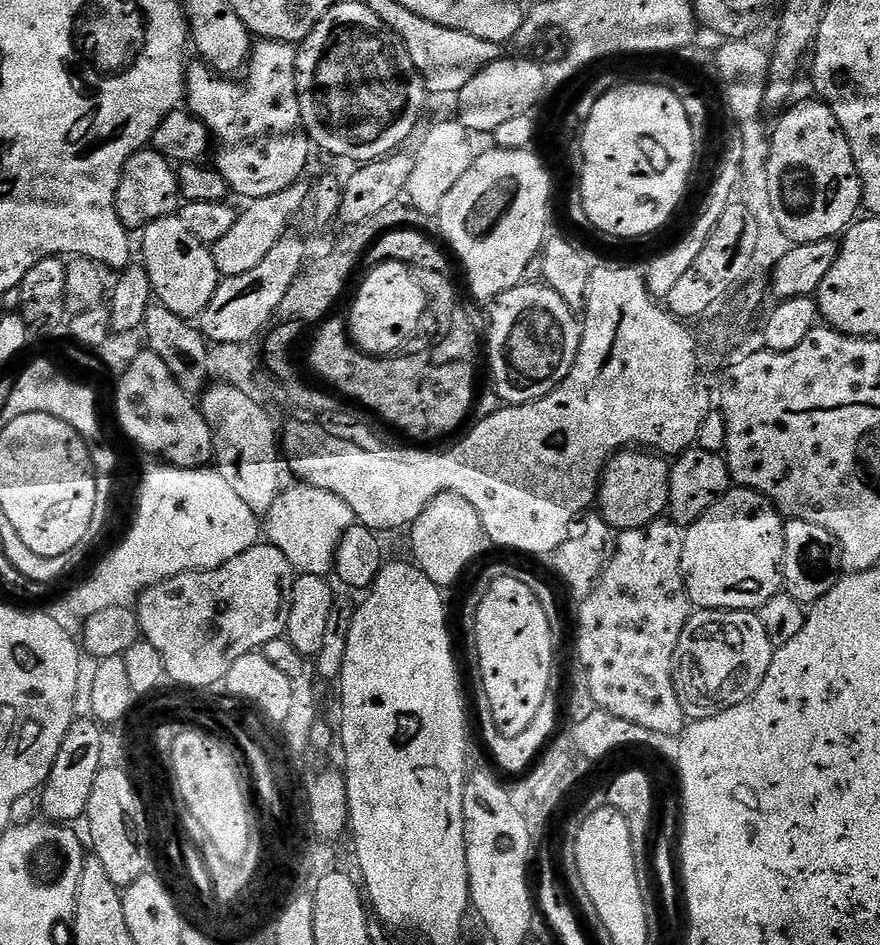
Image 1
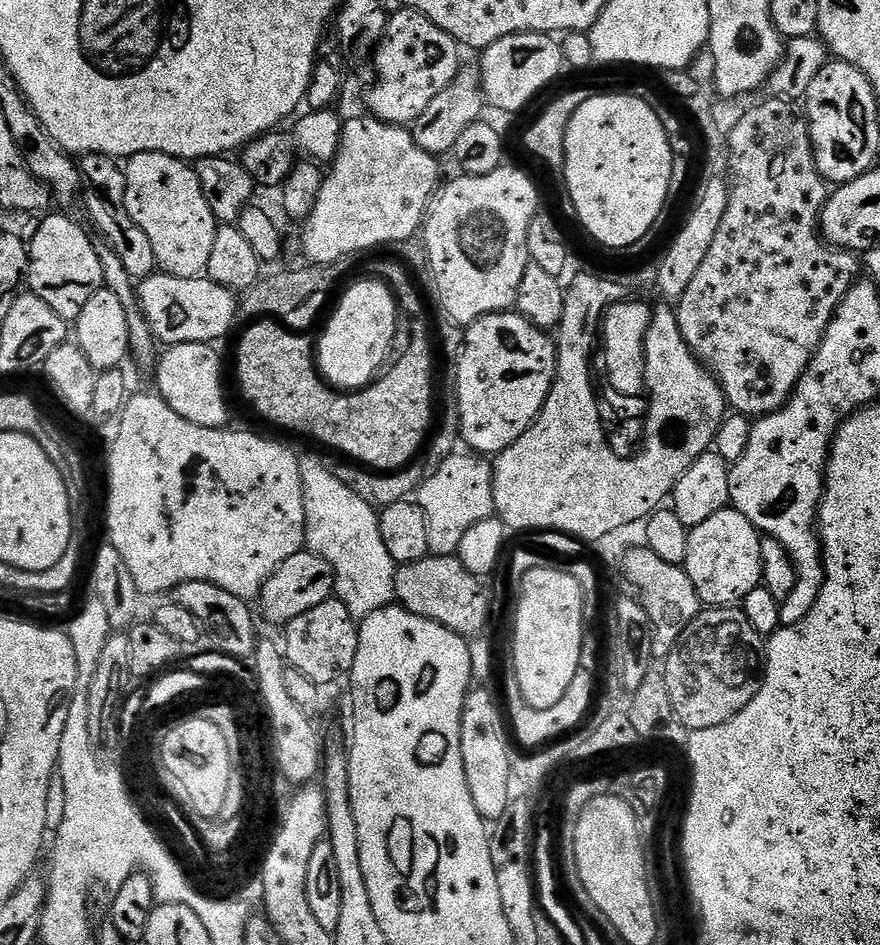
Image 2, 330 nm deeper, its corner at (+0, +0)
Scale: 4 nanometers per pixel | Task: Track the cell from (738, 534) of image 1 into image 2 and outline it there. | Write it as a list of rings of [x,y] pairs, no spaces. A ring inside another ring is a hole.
[[[731,506],[723,508],[714,518],[706,518],[697,528],[688,533],[688,549],[682,565],[687,572],[690,582],[694,582],[694,590],[698,590],[701,601],[708,606],[736,606],[750,594],[750,590],[761,587],[764,575],[762,574],[762,546],[758,531],[738,509]]]

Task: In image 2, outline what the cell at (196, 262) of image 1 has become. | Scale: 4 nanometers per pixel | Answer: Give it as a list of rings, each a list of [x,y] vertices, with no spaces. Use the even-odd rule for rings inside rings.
[[[140,152],[129,156],[124,168],[126,178],[126,210],[138,226],[142,226],[142,234],[150,238],[150,247],[154,249],[154,258],[159,271],[168,276],[178,278],[200,278],[207,273],[210,253],[214,250],[214,234],[218,227],[216,215],[210,210],[210,202],[206,202],[206,194],[202,190],[200,175],[191,163],[167,156],[161,152]]]

